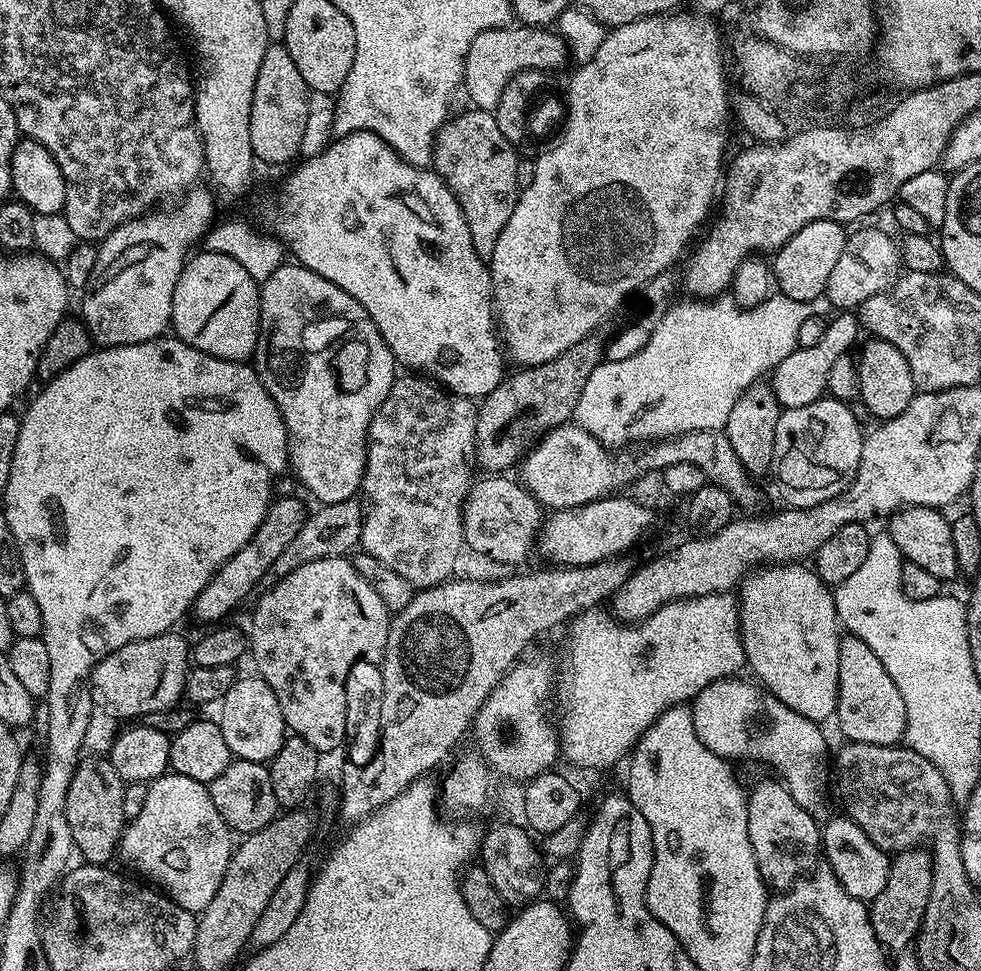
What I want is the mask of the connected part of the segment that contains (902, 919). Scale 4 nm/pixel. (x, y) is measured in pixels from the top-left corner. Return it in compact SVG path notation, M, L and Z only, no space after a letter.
M924 850L897 852L891 857L890 878L878 898L870 901L868 917L874 926L874 934L880 947L889 953L900 952L920 935L920 924L926 914L926 902L930 902L932 885L932 857Z

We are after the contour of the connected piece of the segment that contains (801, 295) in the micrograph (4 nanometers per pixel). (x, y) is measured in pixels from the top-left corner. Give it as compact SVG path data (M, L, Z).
M823 220L810 222L810 226L802 226L802 230L798 230L798 234L790 238L790 242L780 247L779 252L775 253L771 261L770 267L779 295L794 298L806 306L819 301L824 296L826 282L830 282L834 265L838 263L838 258L842 255L842 246L847 237L845 225L838 222Z

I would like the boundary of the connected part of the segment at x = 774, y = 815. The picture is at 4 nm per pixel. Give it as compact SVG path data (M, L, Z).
M779 779L764 780L753 792L747 793L750 846L754 850L754 858L758 862L760 877L772 890L787 890L805 874L817 867L816 859L822 856L822 828L818 820L812 817L801 806L794 802L787 785Z

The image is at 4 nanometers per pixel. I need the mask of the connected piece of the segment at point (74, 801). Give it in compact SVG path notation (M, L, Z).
M103 755L92 756L89 758L89 760L88 757L81 759L80 764L77 765L76 769L74 770L74 776L70 778L70 790L66 790L66 822L70 822L70 830L72 831L72 843L74 845L75 851L79 853L79 855L81 852L81 854L84 855L83 859L89 864L98 864L104 866L109 863L108 859L110 859L111 856L115 857L117 855L120 846L120 836L123 834L126 827L126 819L122 810L124 787L124 781L118 778L118 774L114 770L114 766Z

